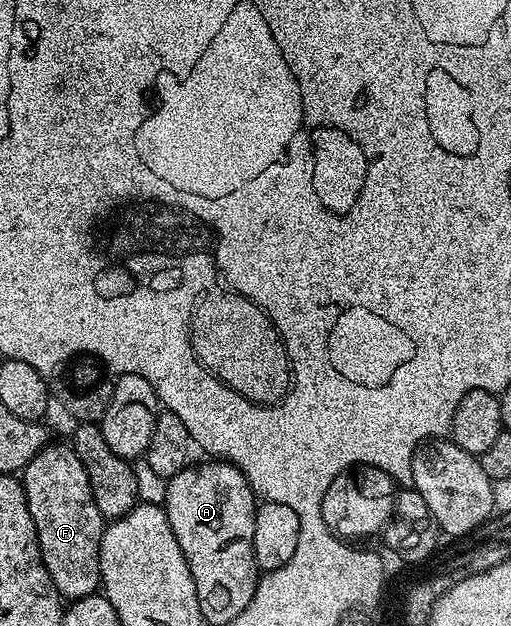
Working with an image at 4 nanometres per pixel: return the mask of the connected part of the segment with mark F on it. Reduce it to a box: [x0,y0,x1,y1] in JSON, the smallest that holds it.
[23,443,107,602]

